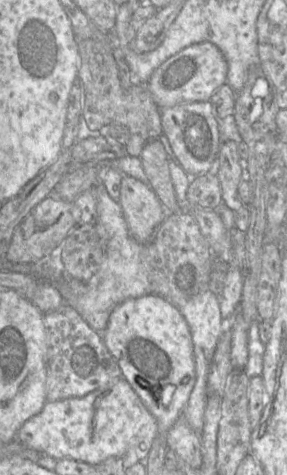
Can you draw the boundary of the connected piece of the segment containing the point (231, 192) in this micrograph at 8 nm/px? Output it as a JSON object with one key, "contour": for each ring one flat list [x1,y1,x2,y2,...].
{"contour":[[227,140,219,149,219,169,217,177,220,182,222,201,233,211,246,206,238,195,238,185,242,180,242,168,237,151,238,143]]}

